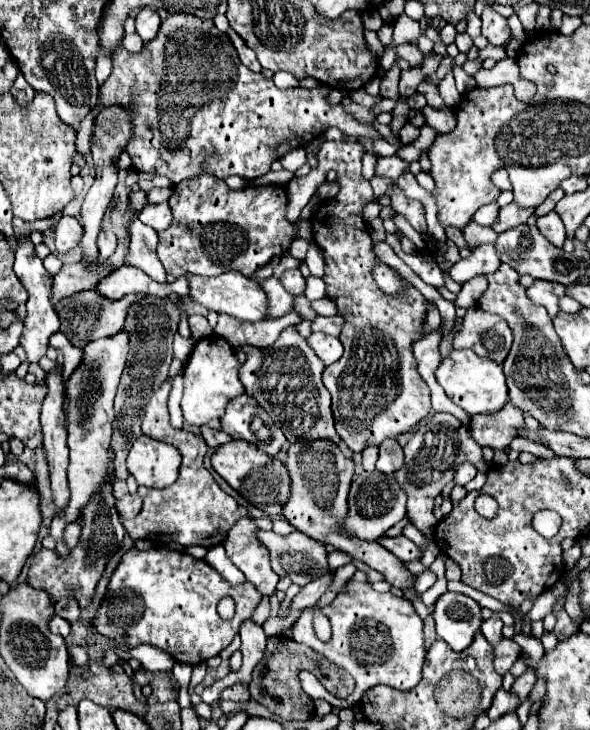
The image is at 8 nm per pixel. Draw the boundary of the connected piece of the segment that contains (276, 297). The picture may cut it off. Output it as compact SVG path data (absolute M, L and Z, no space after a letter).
M254 273L250 276L250 279L259 282L267 294L268 311L266 318L277 319L292 311L294 296L284 290L278 278L271 276L267 279L260 280L257 278L256 273Z

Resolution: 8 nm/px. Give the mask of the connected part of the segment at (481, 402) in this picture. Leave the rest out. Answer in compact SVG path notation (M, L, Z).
M472 349L450 351L450 355L444 357L440 361L440 367L436 369L436 381L442 385L446 395L468 415L496 413L508 401L508 387L502 367L488 357L478 357Z

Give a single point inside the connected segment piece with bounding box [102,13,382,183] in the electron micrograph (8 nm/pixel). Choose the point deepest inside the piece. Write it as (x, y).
(196, 108)

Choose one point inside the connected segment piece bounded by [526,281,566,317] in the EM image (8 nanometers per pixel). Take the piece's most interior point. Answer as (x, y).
(545, 293)

